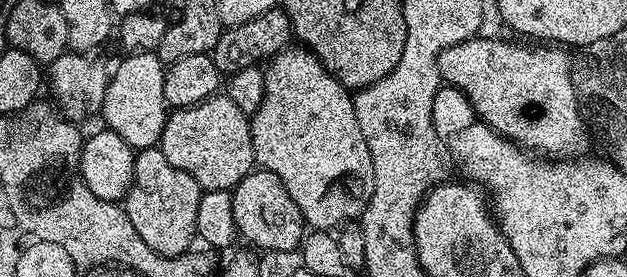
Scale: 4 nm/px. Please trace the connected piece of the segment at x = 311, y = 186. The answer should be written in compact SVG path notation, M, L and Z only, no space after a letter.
M288 46L282 52L271 57L263 73L263 81L265 82L265 90L261 98L261 106L256 112L250 113L249 116L256 165L277 174L277 178L281 178L281 182L285 182L285 190L289 190L289 198L293 198L293 202L297 202L304 221L312 229L335 230L348 222L358 221L362 217L363 211L366 210L369 198L373 194L373 178L375 175L373 174L373 158L369 154L369 146L361 134L361 122L357 122L357 110L352 93L333 74L329 74L329 70L325 70L323 63L309 49L302 46Z

